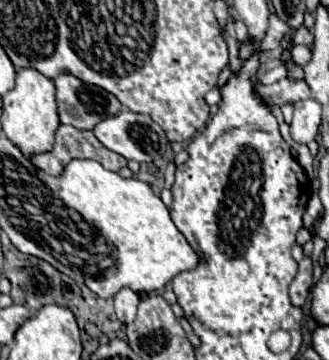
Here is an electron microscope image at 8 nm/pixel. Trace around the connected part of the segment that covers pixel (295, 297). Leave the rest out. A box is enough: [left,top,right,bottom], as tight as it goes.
[289,259,311,307]

